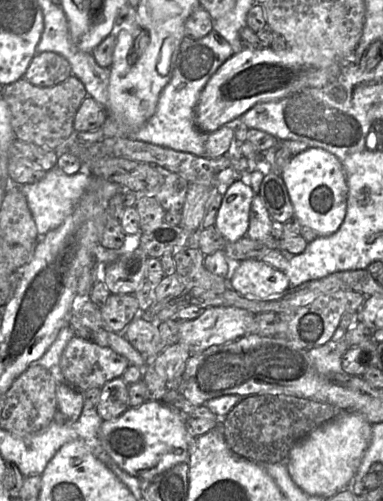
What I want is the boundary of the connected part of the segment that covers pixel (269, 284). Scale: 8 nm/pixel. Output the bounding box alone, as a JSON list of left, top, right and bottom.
[229,259,291,300]

